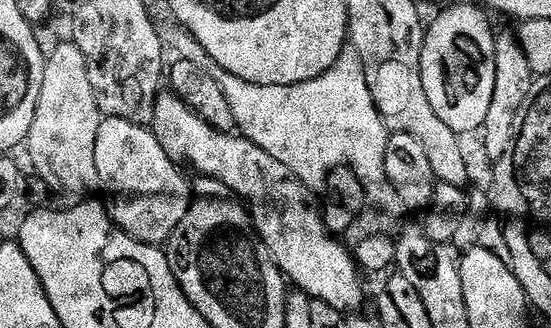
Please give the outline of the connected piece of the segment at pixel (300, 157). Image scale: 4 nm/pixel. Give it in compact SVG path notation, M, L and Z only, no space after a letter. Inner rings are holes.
M345 47L335 66L331 66L331 70L327 70L319 78L311 78L307 82L291 86L259 86L255 82L235 78L235 74L216 66L207 67L207 75L219 82L219 87L231 106L231 114L235 114L237 132L245 139L255 142L259 150L267 150L271 158L283 162L283 166L287 166L287 170L291 170L291 174L295 174L295 178L302 180L312 192L320 193L326 187L329 175L336 168L348 165L361 179L365 199L370 205L389 208L397 204L395 186L391 186L385 169L387 142L391 133L375 106L373 95L367 86L363 62L353 47Z

